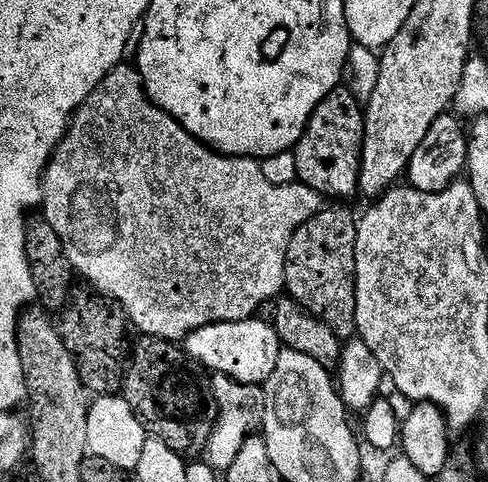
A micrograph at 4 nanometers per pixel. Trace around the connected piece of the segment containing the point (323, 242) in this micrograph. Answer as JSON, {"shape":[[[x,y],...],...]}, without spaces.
{"shape":[[[344,205],[325,206],[310,221],[301,223],[294,233],[286,253],[284,291],[318,321],[325,323],[342,341],[356,335],[356,224],[357,216],[351,215]]]}

